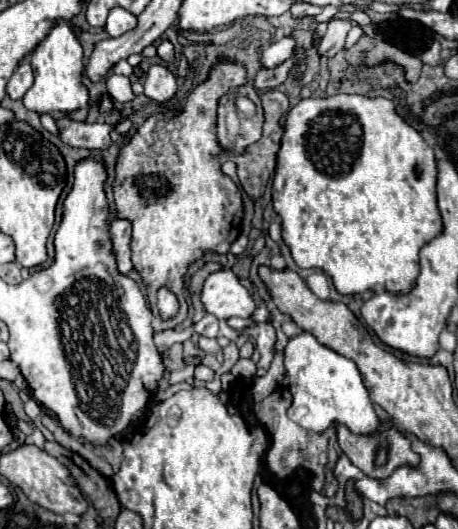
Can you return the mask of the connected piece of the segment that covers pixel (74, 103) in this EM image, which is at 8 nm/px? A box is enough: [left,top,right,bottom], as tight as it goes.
[23,21,89,113]

